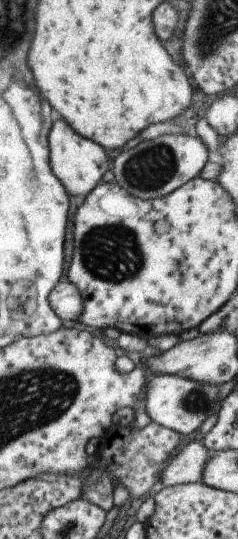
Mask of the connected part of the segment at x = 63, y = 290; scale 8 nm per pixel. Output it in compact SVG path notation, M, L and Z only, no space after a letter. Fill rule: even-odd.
M66 278L62 282L58 282L54 290L50 290L48 298L50 298L48 302L52 304L52 310L54 310L58 318L62 320L78 320L82 316L84 302L82 302L80 291Z

